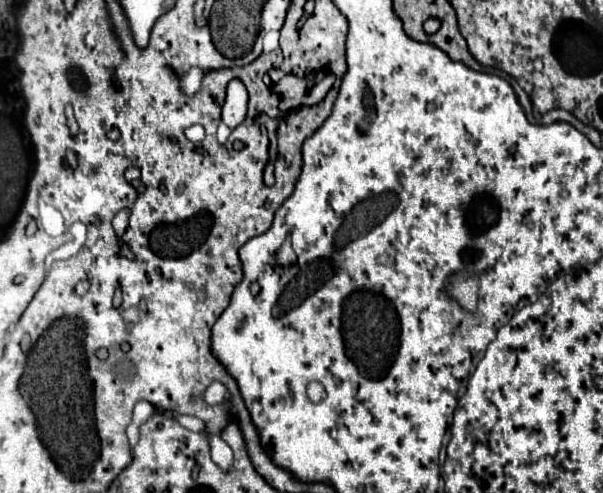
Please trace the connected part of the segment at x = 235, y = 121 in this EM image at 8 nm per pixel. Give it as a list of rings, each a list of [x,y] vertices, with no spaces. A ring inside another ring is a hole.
[[[233,79],[227,85],[227,99],[223,105],[223,123],[229,129],[235,129],[243,123],[247,113],[247,89],[239,79]]]

